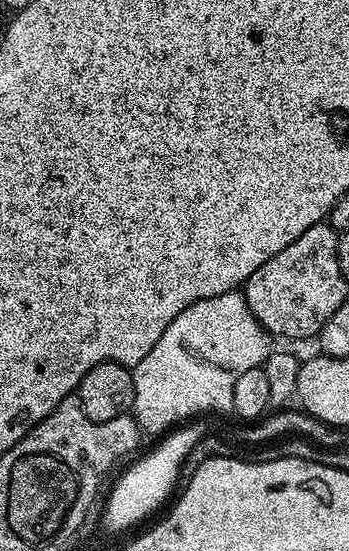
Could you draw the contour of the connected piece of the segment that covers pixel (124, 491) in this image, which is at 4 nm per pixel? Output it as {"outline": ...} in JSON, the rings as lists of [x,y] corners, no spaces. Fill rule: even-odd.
{"outline":[[[193,420],[172,432],[166,433],[161,442],[150,454],[145,454],[117,483],[105,502],[105,522],[113,530],[125,530],[136,522],[144,520],[148,514],[153,514],[165,502],[165,497],[173,490],[173,485],[178,485],[180,468],[184,458],[191,448],[199,443],[207,434],[207,429],[201,420]]]}

